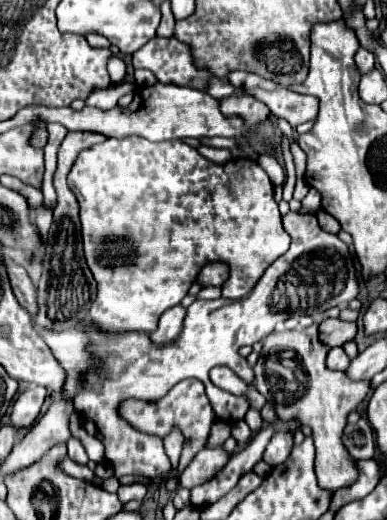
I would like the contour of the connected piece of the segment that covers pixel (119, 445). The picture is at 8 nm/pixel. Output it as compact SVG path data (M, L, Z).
M290 211L288 215L284 215L284 229L290 233L292 245L264 271L252 293L237 300L220 297L214 301L194 301L188 307L182 339L178 339L178 343L172 343L170 347L154 347L148 335L98 335L98 331L90 331L92 351L100 355L104 363L112 365L110 371L102 375L102 379L86 383L86 391L82 391L78 399L74 399L74 407L86 423L92 421L96 425L98 437L106 447L106 459L114 465L116 477L140 475L152 479L170 471L170 460L164 453L162 439L142 435L142 431L126 423L118 415L118 405L122 401L158 401L170 391L170 387L174 387L174 383L186 377L196 377L206 385L206 395L214 407L216 417L235 425L236 421L244 419L250 405L262 409L266 403L256 387L248 385L254 383L254 371L248 365L246 357L238 353L238 349L244 345L254 345L262 337L270 335L278 323L284 323L290 317L322 313L330 307L340 307L356 299L358 281L346 243L342 243L336 235L324 231L318 225L316 215L312 213L300 215Z

